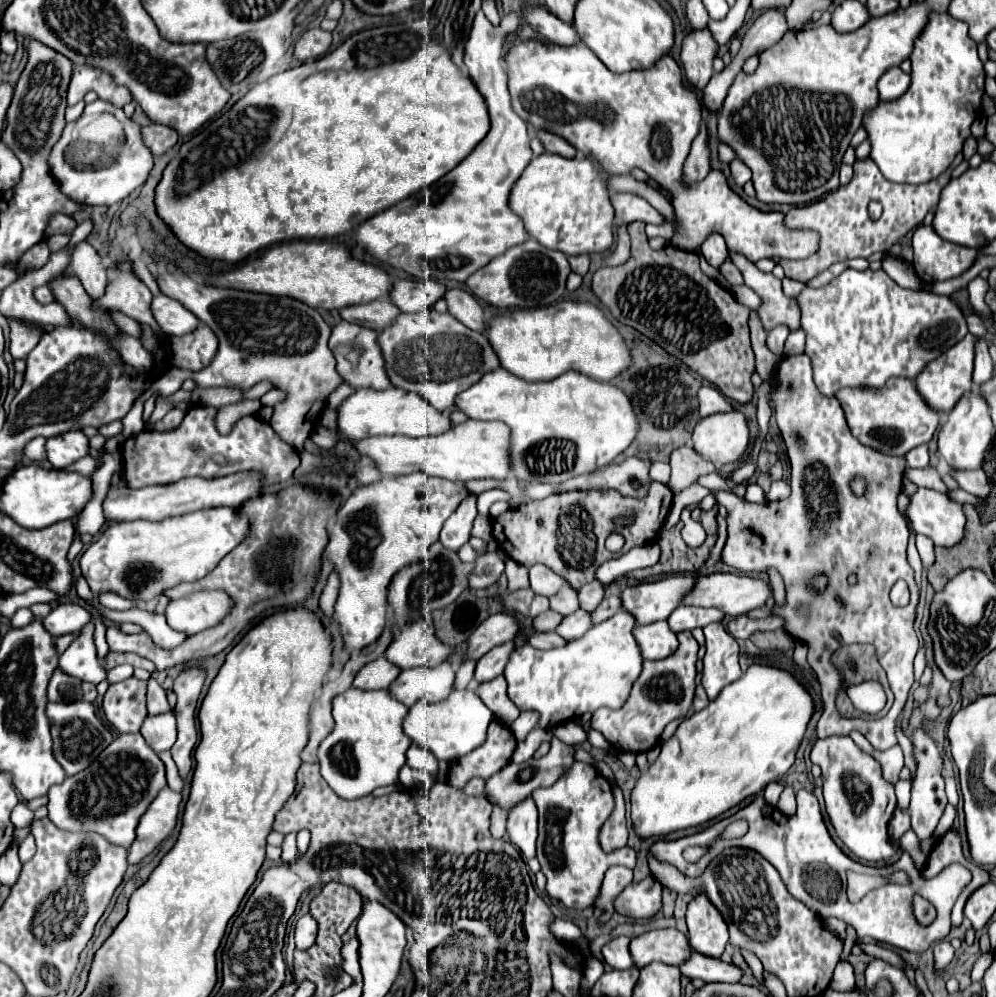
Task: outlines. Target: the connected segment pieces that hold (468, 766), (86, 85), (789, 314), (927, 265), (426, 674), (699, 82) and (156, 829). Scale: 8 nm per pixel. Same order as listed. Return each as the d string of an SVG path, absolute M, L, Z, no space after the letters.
M492 720L488 726L488 736L478 750L472 750L470 754L462 756L460 760L454 760L450 764L450 774L446 774L446 782L458 790L466 786L470 778L490 778L490 774L496 774L502 770L516 748L516 738L512 730L498 722Z
M74 66L70 86L66 92L68 106L74 106L84 98L86 92L94 90L102 100L110 102L116 108L124 108L124 104L132 102L132 94L126 86L114 82L114 78L106 70L98 70L92 66Z
M730 252L730 258L736 264L736 268L742 272L744 284L748 288L752 288L762 300L762 304L756 312L758 312L764 330L772 330L772 328L784 324L784 326L788 326L790 332L796 332L800 328L801 312L798 310L796 300L784 296L780 280L774 278L772 274L760 272L742 254Z
M926 224L914 228L912 248L916 274L928 284L934 280L948 280L960 276L974 264L978 256L976 248L946 242L934 232L932 226Z
M442 664L436 668L402 670L388 686L388 694L406 706L412 706L418 700L440 702L452 692L452 686L454 668L450 664Z
M704 28L688 33L682 42L682 48L684 50L680 54L680 60L684 64L684 74L696 90L702 90L714 74L712 60L718 54L718 44L714 42L708 28Z
M168 786L156 794L154 802L148 806L146 814L142 814L138 822L136 840L128 848L128 864L138 864L174 830L180 800L182 796Z

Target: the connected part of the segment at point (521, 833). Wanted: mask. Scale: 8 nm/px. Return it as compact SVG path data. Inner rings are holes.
M524 798L522 802L518 802L518 806L512 806L508 810L506 834L526 860L536 856L538 810L532 798Z

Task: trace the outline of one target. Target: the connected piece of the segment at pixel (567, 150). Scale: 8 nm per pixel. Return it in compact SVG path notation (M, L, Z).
M538 132L536 136L542 142L544 150L550 152L550 154L558 154L558 156L564 156L564 158L576 158L578 156L578 150L574 146L566 144L566 140L562 140L560 136L554 136L550 132Z

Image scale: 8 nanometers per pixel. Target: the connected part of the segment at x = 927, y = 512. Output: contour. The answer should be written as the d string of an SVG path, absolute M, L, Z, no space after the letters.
M918 488L914 496L910 496L910 504L906 508L906 518L908 524L914 532L928 536L936 546L956 546L962 536L964 536L964 524L966 524L966 516L962 512L962 506L952 502L946 494L936 492L936 490L928 490L928 488Z

